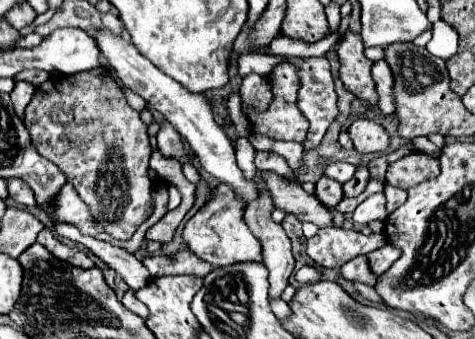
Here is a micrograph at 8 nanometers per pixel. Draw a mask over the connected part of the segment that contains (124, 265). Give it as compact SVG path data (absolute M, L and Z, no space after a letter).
M56 224L56 232L60 236L64 236L64 238L70 238L72 242L78 242L78 244L86 246L106 266L110 266L112 270L116 270L122 276L122 280L132 290L138 290L138 288L144 288L146 284L150 284L152 276L146 270L146 266L136 256L128 254L124 248L112 246L112 244L106 244L106 242L100 242L100 240L96 240L92 236L84 236L74 226L66 226L66 224Z

